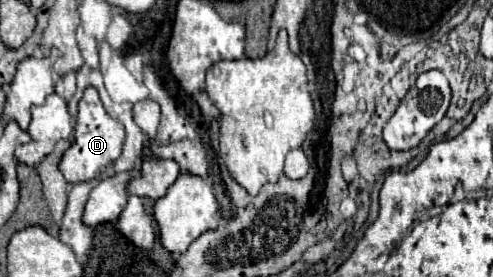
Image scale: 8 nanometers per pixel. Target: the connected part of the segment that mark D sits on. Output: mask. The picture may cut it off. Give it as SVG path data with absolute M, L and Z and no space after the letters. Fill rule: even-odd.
M94 87L84 89L84 97L78 101L78 119L74 125L74 143L64 153L60 161L60 171L68 183L82 183L90 181L96 175L100 175L118 155L122 153L124 143L124 127L116 119L112 119L98 97L98 91Z

